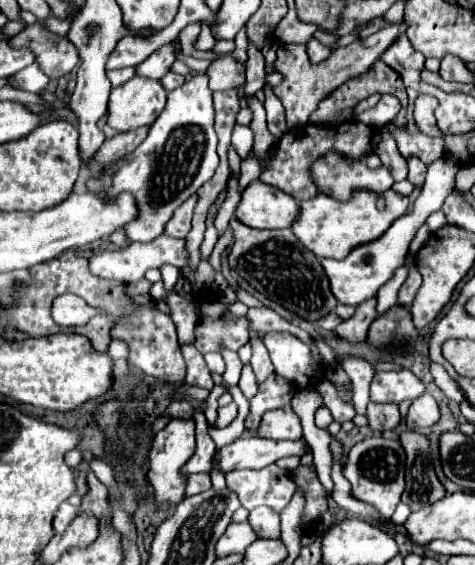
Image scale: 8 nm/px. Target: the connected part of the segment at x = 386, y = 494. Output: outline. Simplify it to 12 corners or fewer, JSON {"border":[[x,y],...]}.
{"border":[[366,437],[342,475],[354,499],[390,519],[404,491],[400,441]]}

